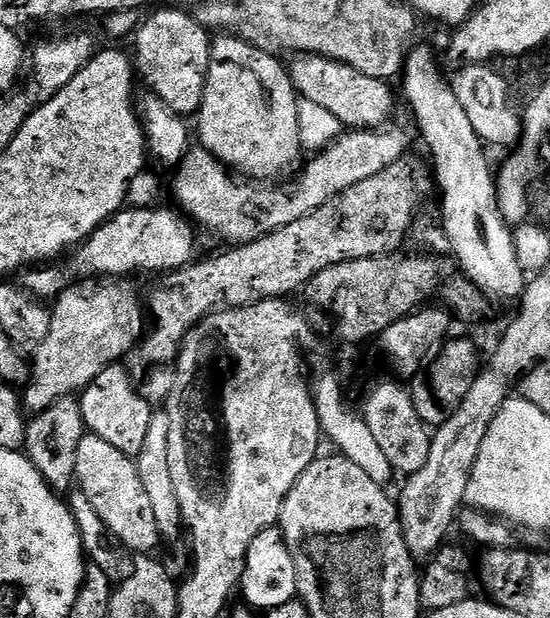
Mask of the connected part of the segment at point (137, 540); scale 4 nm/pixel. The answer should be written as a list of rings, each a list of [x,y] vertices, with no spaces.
[[[86,435],[76,450],[76,484],[81,492],[88,494],[93,508],[104,518],[104,523],[124,547],[134,554],[150,554],[160,544],[155,511],[151,499],[144,490],[138,473],[138,465],[116,446],[108,446],[104,438]]]

